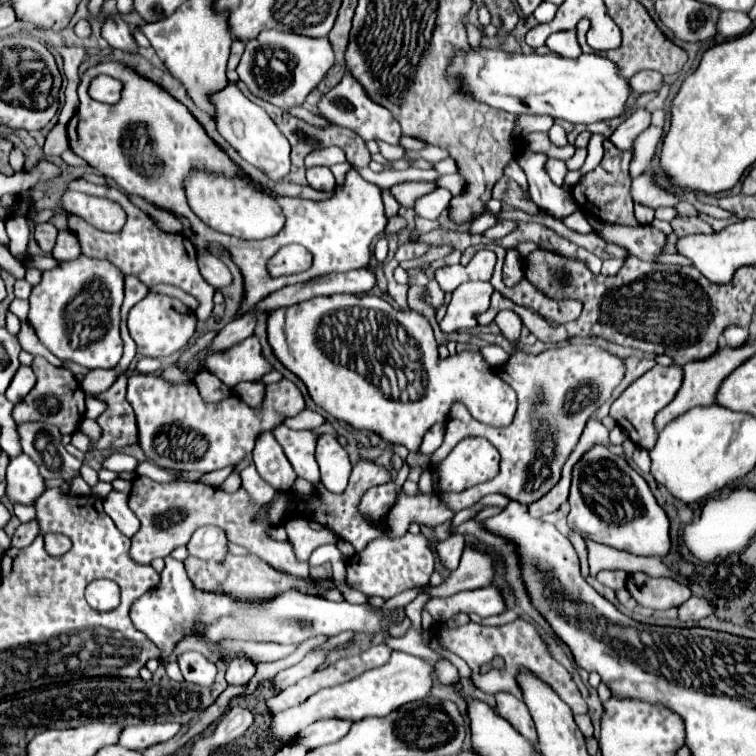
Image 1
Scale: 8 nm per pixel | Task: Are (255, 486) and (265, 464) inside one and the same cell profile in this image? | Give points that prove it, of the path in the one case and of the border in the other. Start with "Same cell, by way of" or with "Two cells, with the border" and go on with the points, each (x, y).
Two cells, with the border (254, 463), (258, 474), (268, 484), (272, 485), (276, 492)

